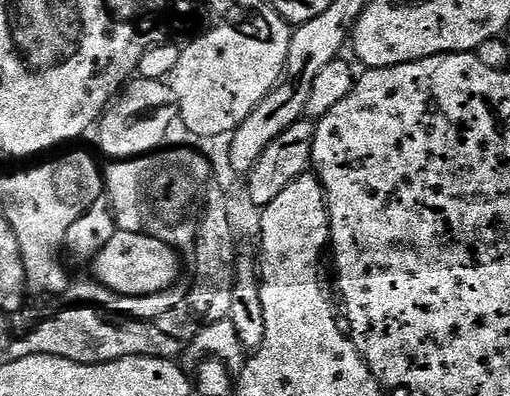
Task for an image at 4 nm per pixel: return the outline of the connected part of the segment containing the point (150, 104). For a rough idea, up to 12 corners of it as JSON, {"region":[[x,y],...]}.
{"region":[[131,80],[96,126],[110,159],[153,152],[178,119],[169,84]]}

